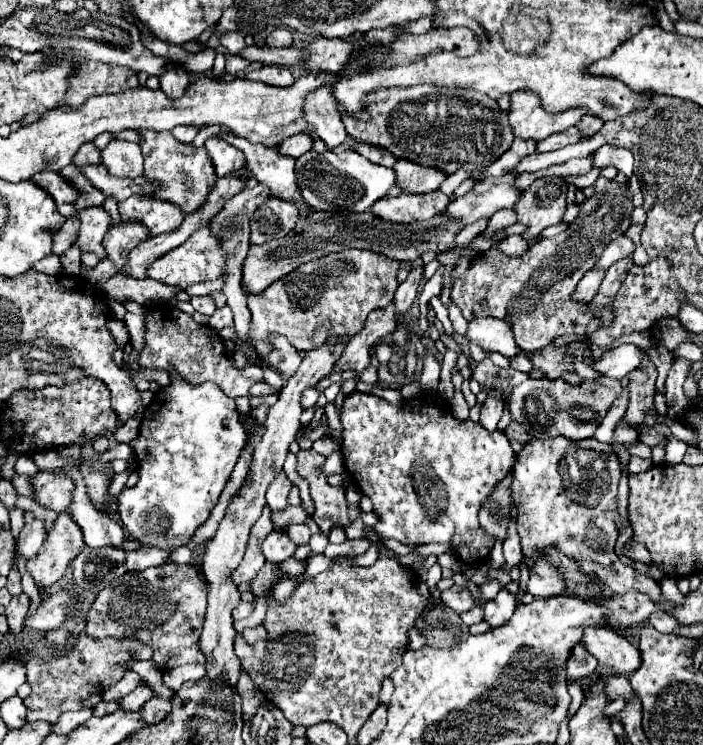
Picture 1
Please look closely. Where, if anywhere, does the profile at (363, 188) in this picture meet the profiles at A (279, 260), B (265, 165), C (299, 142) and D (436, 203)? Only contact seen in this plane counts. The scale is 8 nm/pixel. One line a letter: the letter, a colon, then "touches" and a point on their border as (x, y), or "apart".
A: touches (341, 212)
B: touches (298, 183)
C: touches (303, 153)
D: touches (376, 201)

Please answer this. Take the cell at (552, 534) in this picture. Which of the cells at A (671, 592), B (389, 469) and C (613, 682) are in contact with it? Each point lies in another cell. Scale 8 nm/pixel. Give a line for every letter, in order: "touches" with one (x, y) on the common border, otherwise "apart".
A: touches (659, 591)
B: touches (513, 464)
C: apart

